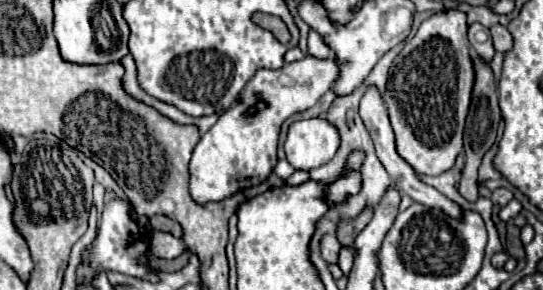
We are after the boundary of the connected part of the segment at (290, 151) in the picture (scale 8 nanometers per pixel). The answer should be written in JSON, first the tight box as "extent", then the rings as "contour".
{"extent":[285,119,339,169],"contour":[[[325,119],[297,121],[289,127],[285,153],[295,169],[315,169],[325,165],[339,147],[339,133]]]}

